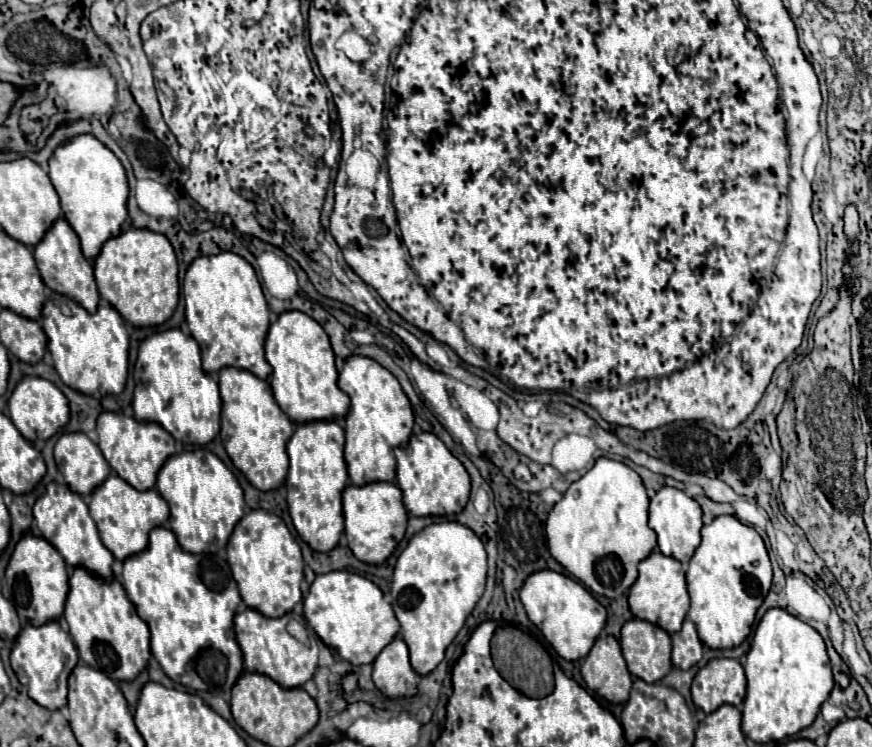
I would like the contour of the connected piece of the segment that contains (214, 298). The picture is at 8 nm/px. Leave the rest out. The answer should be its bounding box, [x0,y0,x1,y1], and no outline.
[183,252,273,380]

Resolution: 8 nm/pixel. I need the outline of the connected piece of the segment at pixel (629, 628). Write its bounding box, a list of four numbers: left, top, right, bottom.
[621,618,671,684]

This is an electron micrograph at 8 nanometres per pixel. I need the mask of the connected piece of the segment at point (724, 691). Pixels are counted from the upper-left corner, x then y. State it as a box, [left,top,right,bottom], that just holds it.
[691,658,747,714]

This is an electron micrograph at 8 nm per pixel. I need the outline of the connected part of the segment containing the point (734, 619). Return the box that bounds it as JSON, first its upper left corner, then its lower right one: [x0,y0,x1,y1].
[687,516,771,650]

